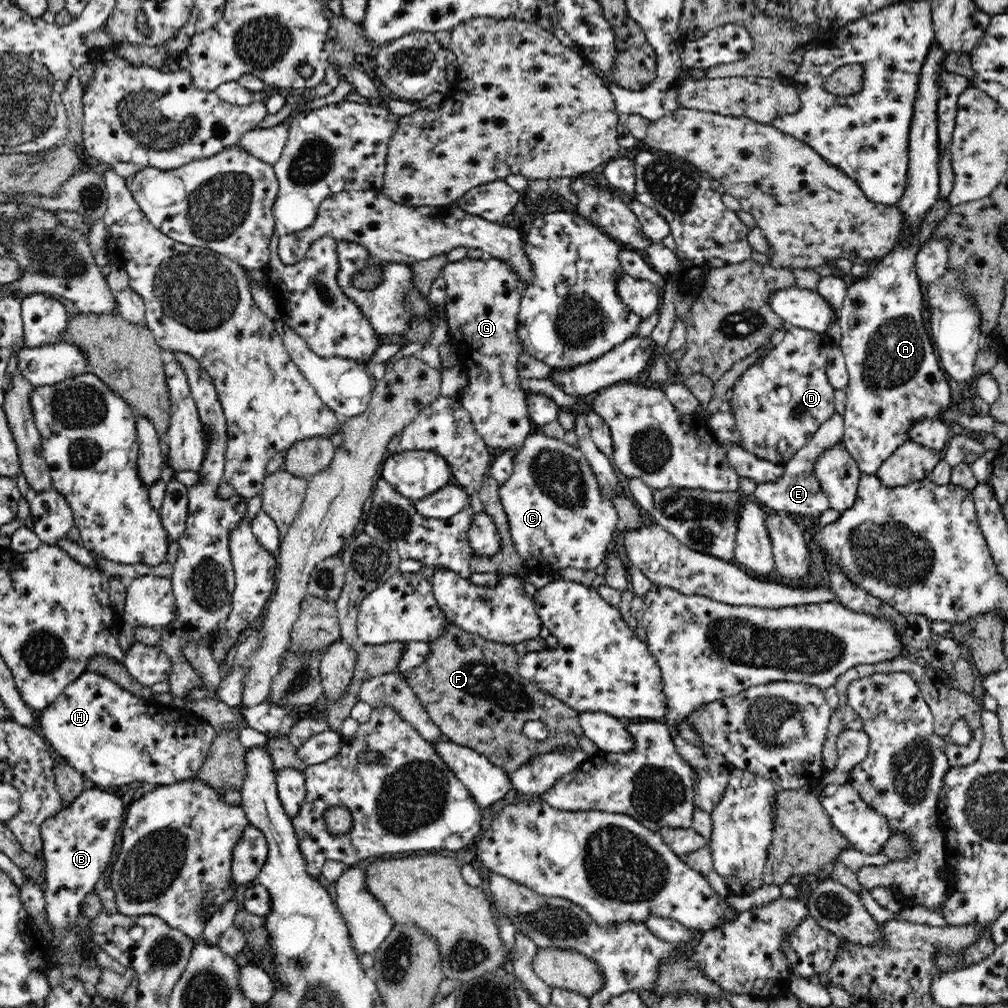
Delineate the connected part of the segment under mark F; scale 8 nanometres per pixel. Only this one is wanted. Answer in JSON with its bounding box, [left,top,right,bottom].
[404,621,583,775]

